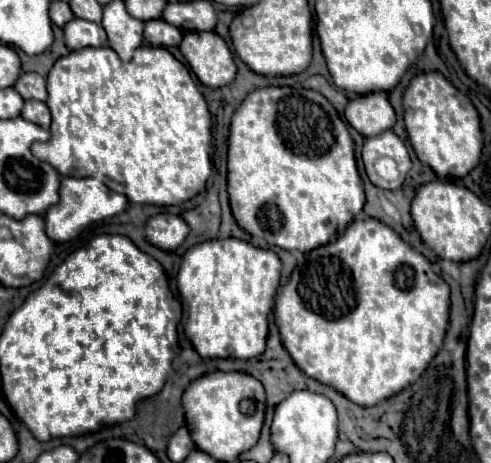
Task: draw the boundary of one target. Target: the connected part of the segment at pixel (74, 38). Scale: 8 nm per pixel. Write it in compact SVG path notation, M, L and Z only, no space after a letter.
M72 18L64 26L64 42L70 50L82 50L88 46L108 46L106 30L90 20Z

